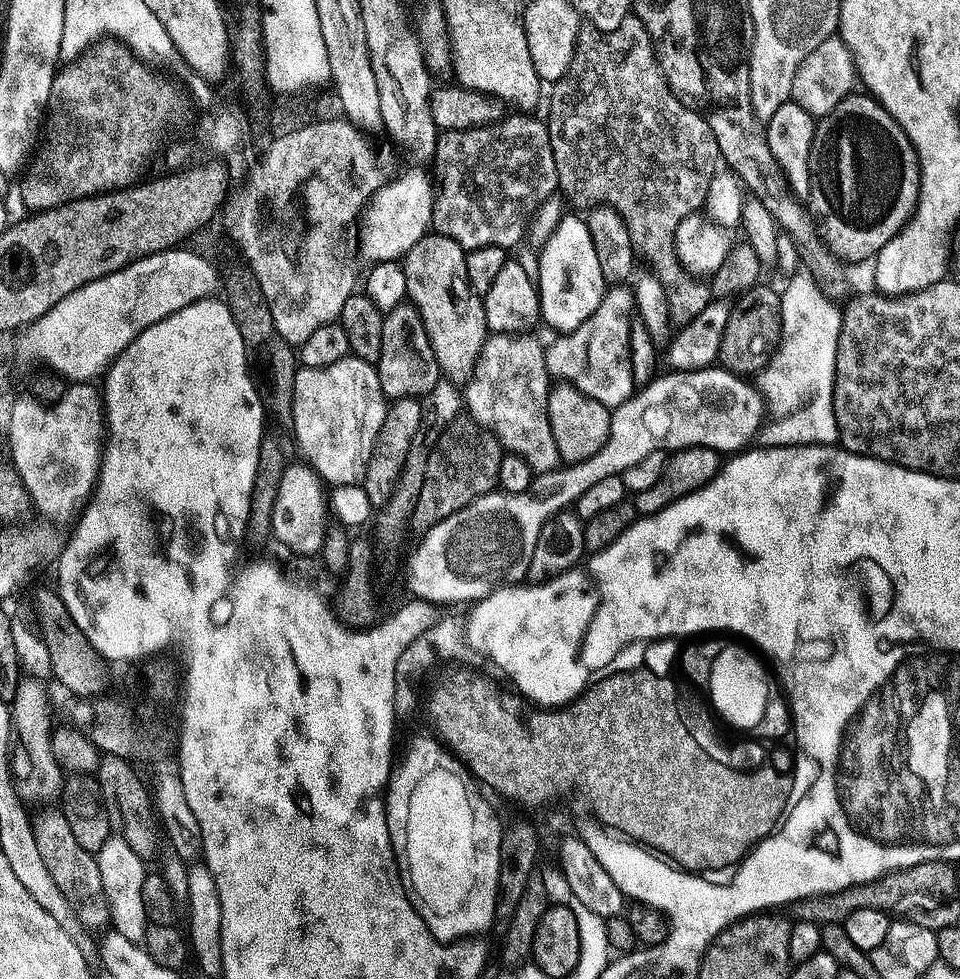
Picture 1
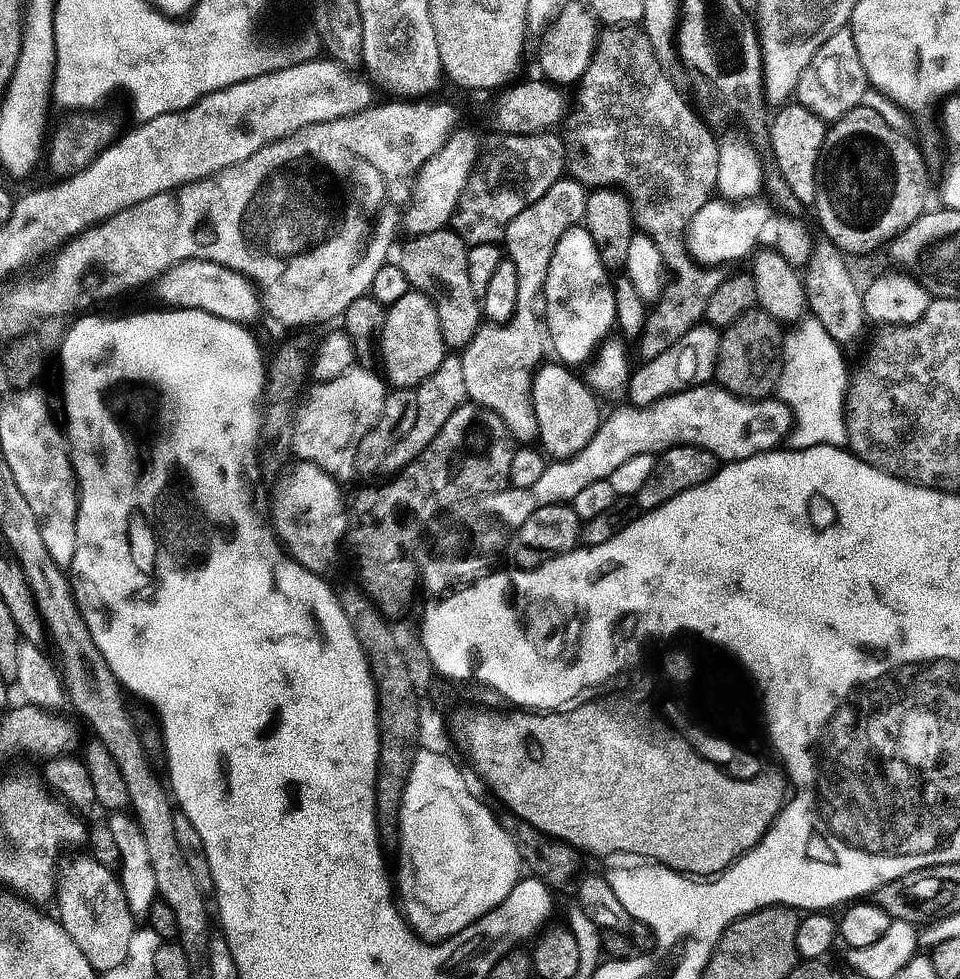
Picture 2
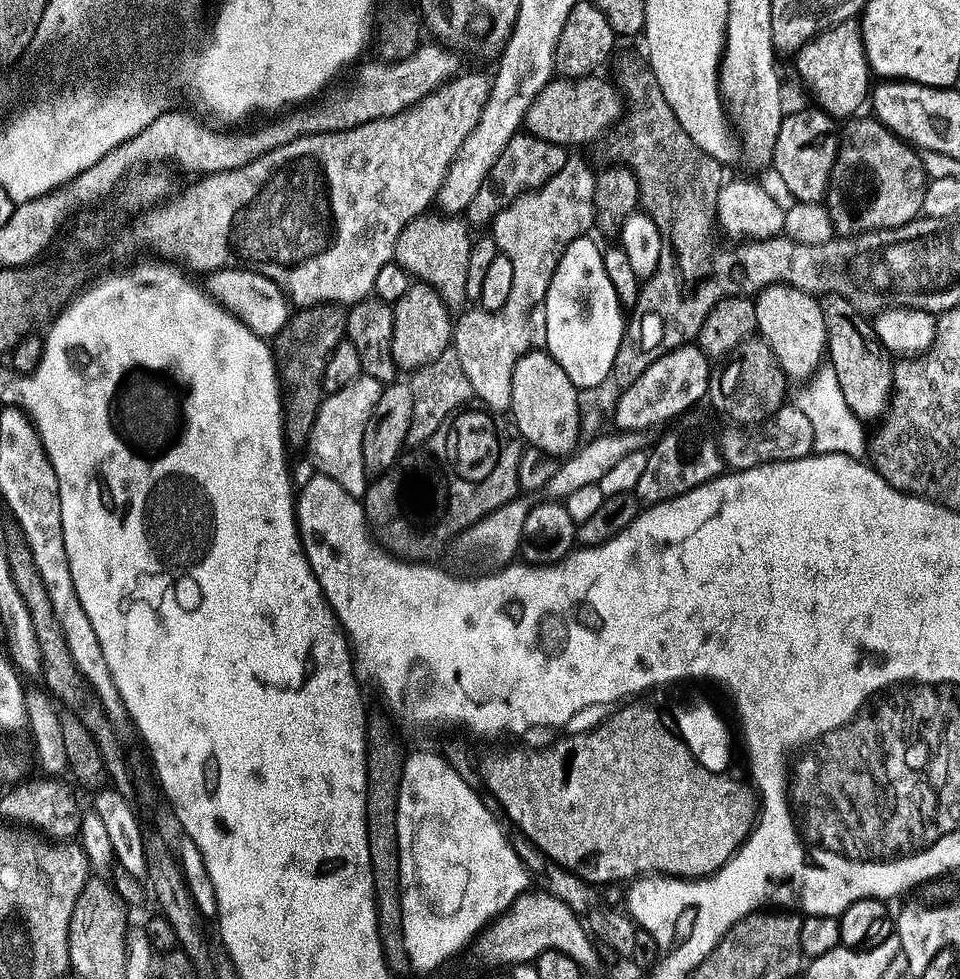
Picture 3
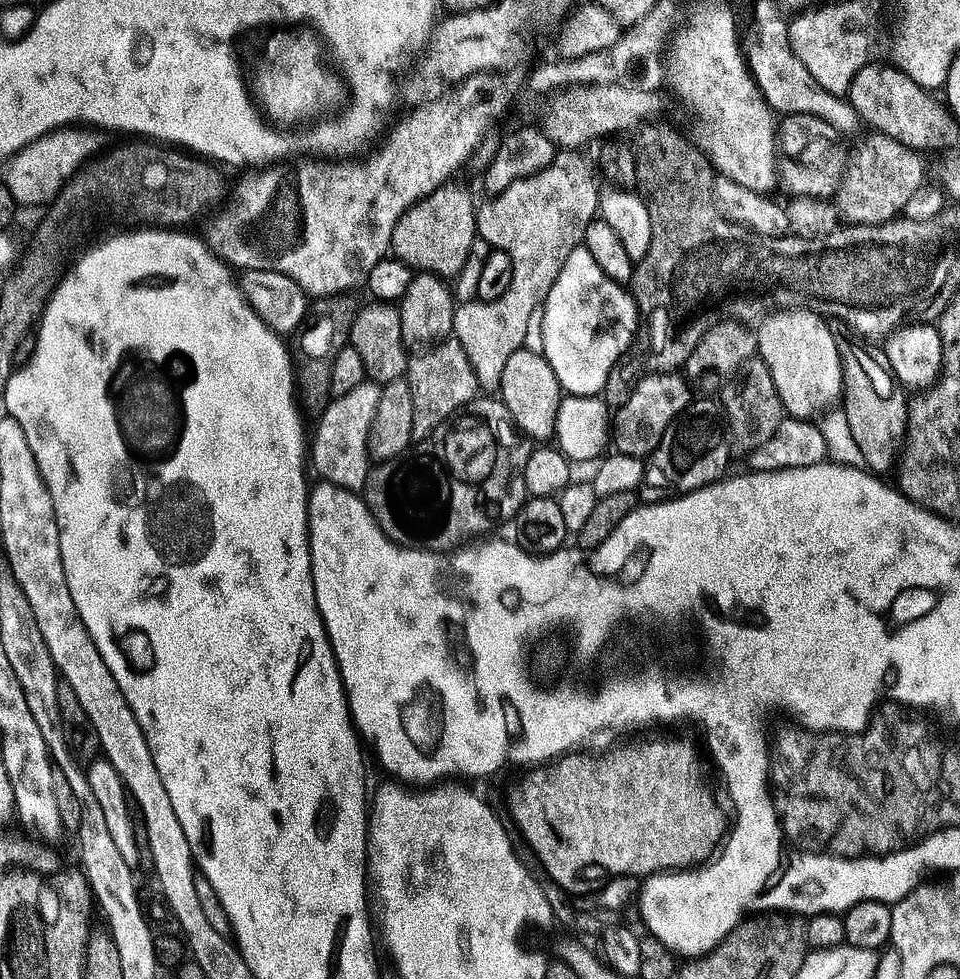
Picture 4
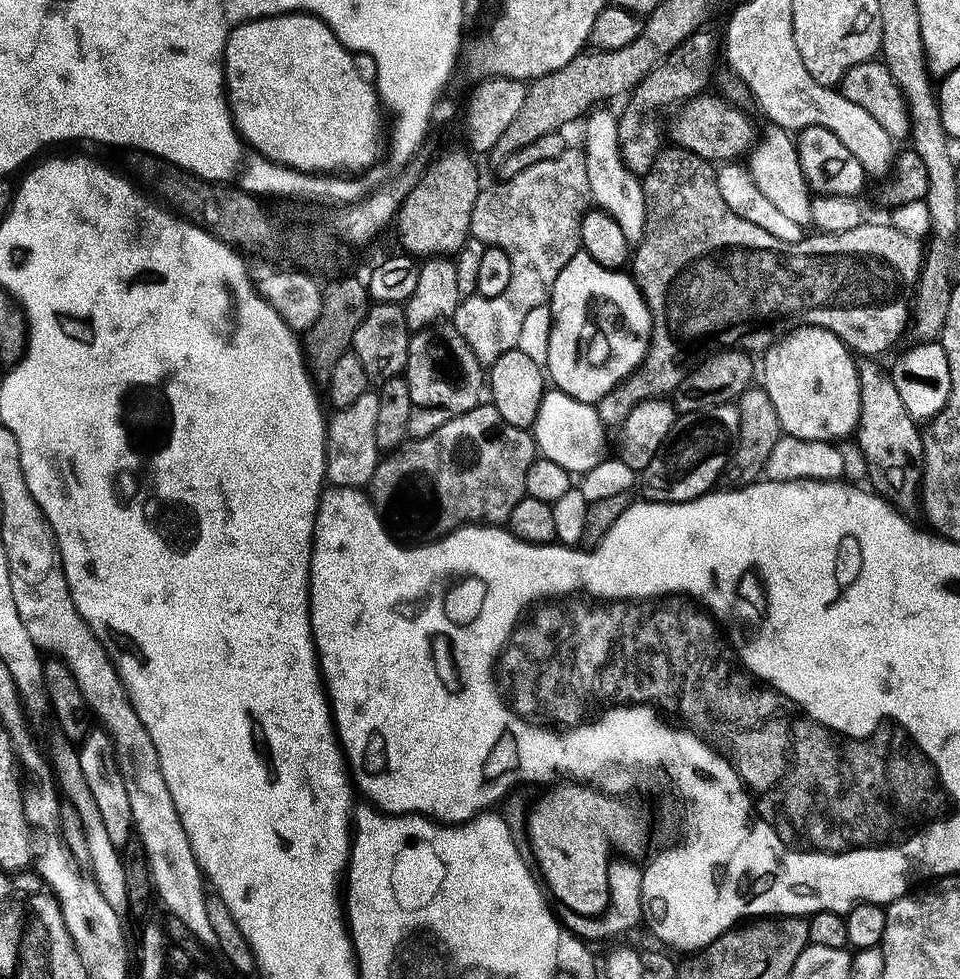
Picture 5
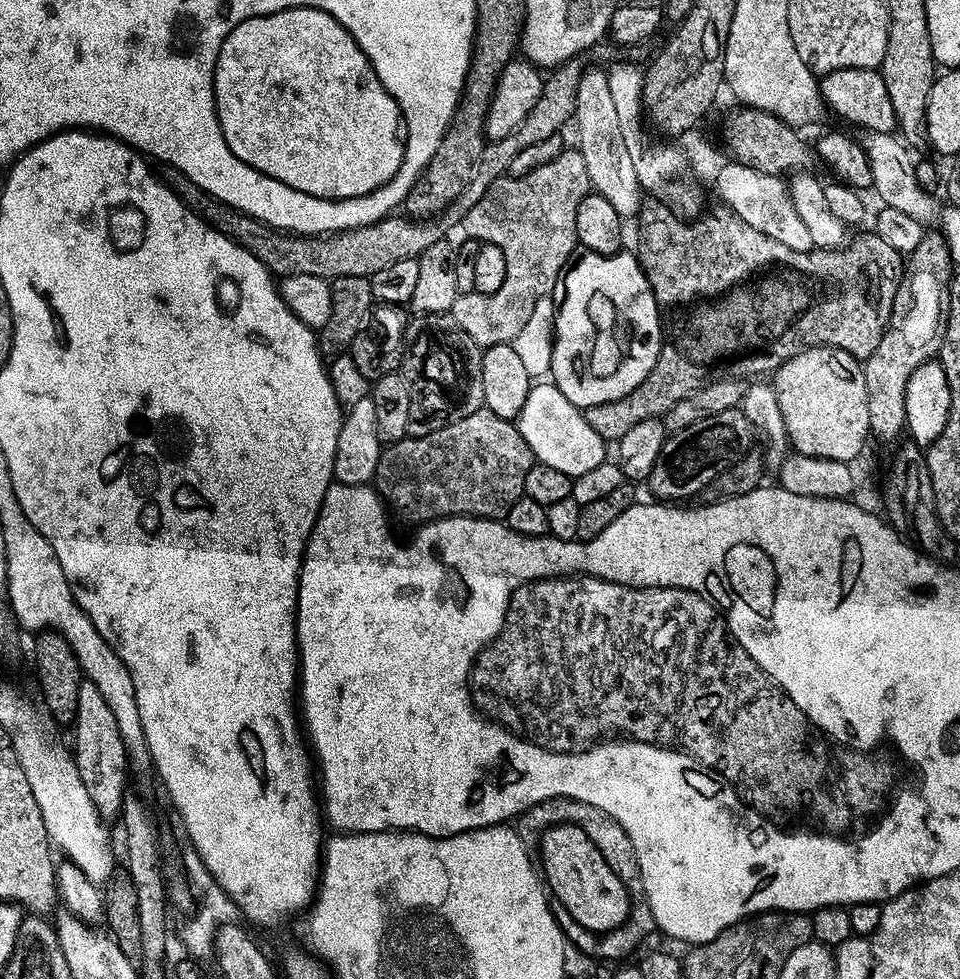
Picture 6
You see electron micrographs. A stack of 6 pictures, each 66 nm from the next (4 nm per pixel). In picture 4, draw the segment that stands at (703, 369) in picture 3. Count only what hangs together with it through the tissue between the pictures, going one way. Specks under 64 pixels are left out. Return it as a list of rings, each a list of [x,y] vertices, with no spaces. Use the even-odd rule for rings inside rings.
[[[648,374],[636,385],[629,401],[614,416],[614,448],[619,455],[644,460],[652,456],[662,442],[666,430],[694,402],[694,389],[683,375]]]

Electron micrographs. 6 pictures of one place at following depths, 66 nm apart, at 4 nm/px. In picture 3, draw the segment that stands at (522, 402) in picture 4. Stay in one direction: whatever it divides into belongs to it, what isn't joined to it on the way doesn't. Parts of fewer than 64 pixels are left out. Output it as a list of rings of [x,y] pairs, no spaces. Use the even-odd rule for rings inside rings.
[[[547,351],[527,352],[514,370],[514,398],[510,416],[517,433],[531,447],[546,450],[546,454],[557,458],[572,456],[582,440],[580,396],[581,389],[570,382],[570,374],[566,374],[566,370],[562,370],[562,366],[558,366]]]

